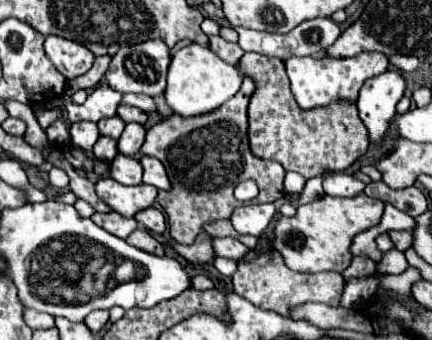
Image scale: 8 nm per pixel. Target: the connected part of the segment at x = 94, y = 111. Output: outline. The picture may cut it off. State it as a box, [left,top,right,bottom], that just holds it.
[65,84,123,122]

